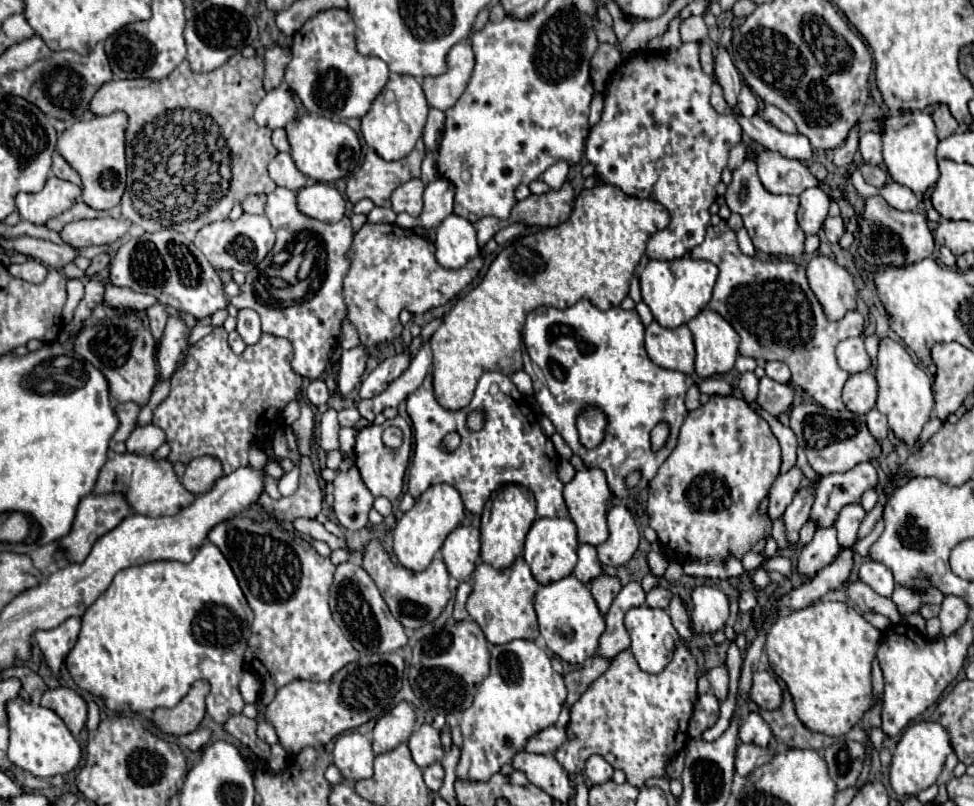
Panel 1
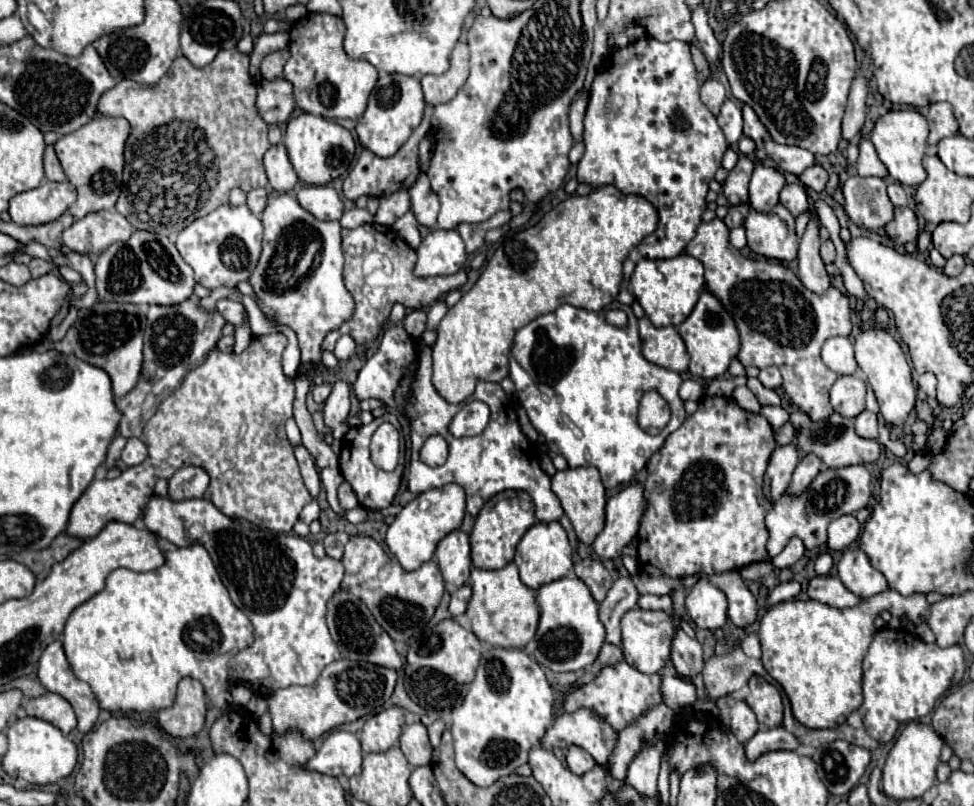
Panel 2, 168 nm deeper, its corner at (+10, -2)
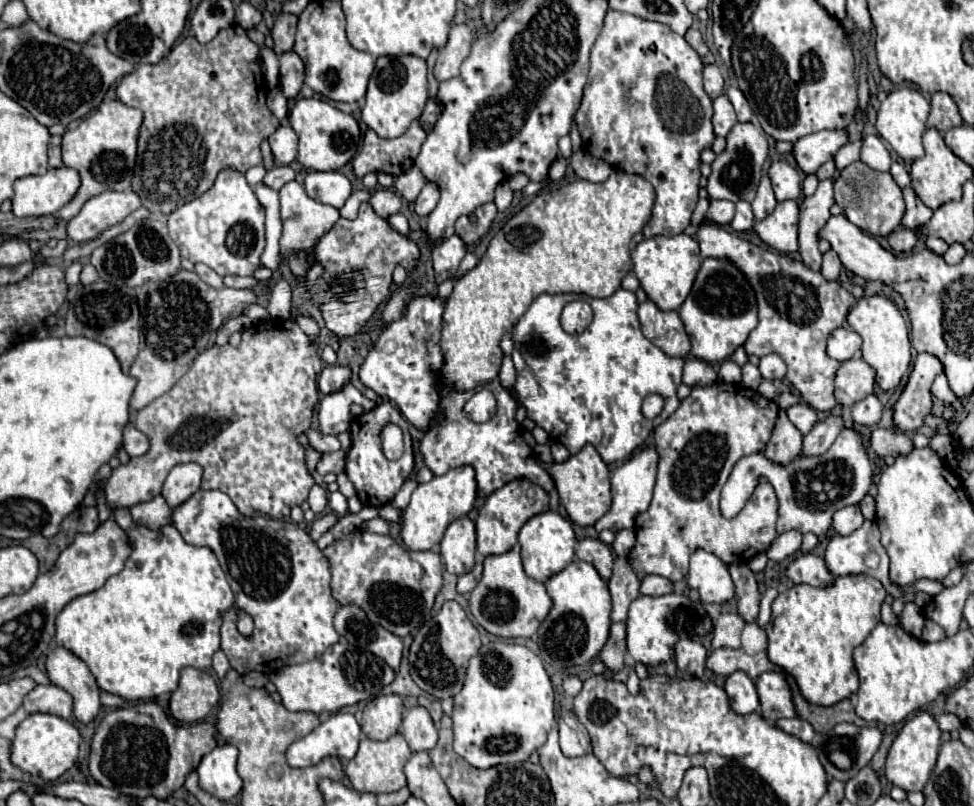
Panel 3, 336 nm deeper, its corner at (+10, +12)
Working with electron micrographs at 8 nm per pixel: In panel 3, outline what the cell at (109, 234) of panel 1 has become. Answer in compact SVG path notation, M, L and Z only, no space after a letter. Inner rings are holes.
M106 191L84 203L82 211L68 223L68 237L74 243L88 243L104 229L122 223L142 205L134 191Z

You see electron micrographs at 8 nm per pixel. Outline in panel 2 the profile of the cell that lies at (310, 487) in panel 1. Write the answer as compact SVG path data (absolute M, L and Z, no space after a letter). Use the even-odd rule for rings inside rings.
M284 333L256 335L248 349L240 355L222 353L212 349L206 361L190 371L172 395L168 395L156 409L156 413L146 421L140 439L150 447L144 463L128 467L116 479L92 481L82 497L74 503L68 519L66 533L76 539L92 539L108 521L134 523L142 517L142 509L154 491L156 479L170 479L184 465L200 465L210 475L208 499L228 517L246 519L254 525L266 527L270 531L288 533L300 517L304 505L312 501L310 491L300 475L298 461L292 453L292 445L284 433L284 423L292 417L294 403L294 381L282 373L282 351L286 347Z

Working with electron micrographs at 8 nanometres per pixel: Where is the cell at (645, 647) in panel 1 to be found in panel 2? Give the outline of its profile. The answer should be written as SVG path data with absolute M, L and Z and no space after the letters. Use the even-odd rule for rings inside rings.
M640 607L630 609L622 617L622 651L624 651L624 661L638 669L640 673L652 675L658 673L668 657L670 657L670 643L674 635L674 621L666 611L644 611Z

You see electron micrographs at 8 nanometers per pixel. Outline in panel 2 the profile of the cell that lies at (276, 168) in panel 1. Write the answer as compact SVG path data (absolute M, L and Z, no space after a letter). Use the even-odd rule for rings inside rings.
M284 143L272 145L266 151L266 155L264 155L264 171L266 171L268 183L270 183L270 187L274 191L288 193L298 183L298 177L296 177L294 169L292 169L292 163L288 159Z

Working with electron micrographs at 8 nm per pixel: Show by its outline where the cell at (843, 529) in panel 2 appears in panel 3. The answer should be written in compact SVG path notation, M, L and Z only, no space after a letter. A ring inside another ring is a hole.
M850 505L850 507L834 513L834 523L832 525L834 525L838 535L850 535L862 525L862 521L864 521L864 517L862 517L860 509L856 505Z

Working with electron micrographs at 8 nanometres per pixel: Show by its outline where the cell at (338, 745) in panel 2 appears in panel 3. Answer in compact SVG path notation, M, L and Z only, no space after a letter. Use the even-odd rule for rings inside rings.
M334 713L324 723L320 723L310 735L294 741L286 759L292 767L316 765L328 755L352 759L360 743L360 725L352 713Z

